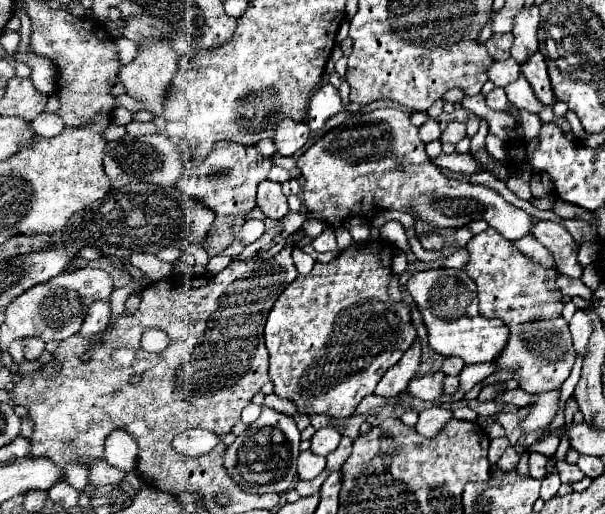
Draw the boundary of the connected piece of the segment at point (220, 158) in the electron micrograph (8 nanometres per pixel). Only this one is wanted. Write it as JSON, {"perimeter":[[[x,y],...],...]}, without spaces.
{"perimeter":[[[222,142],[212,148],[210,156],[206,156],[202,164],[194,168],[190,178],[178,182],[182,192],[188,192],[190,196],[198,198],[200,202],[204,202],[208,208],[216,212],[216,220],[212,224],[216,234],[212,234],[210,240],[202,242],[208,256],[216,256],[220,250],[224,250],[228,244],[234,242],[234,234],[230,234],[230,226],[236,220],[242,220],[244,214],[256,206],[256,186],[262,180],[266,180],[270,166],[272,166],[270,158],[260,156],[252,146]]]}

